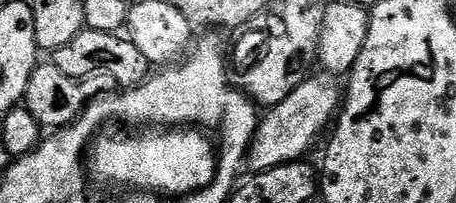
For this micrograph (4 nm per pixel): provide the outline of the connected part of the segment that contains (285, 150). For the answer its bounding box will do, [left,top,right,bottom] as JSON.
[244,71,344,173]

